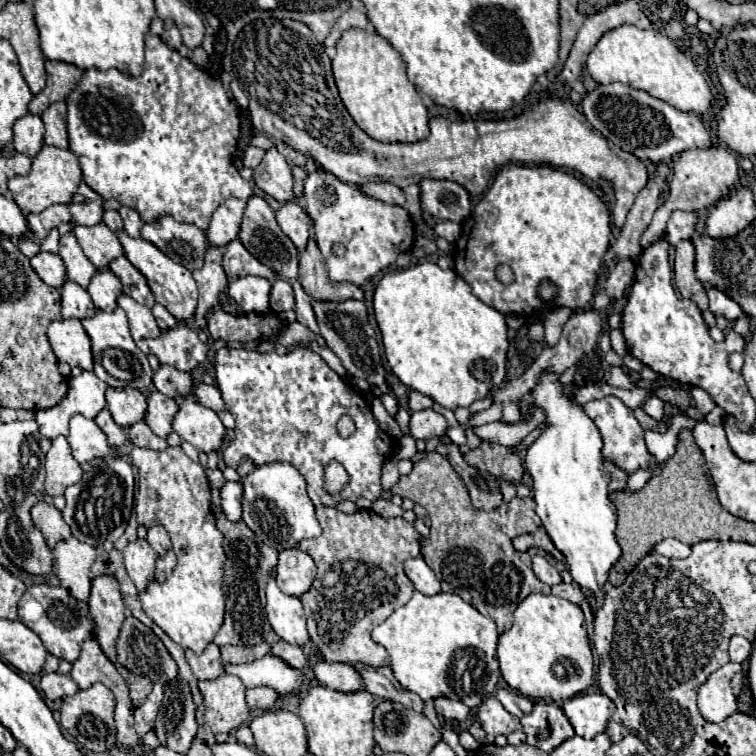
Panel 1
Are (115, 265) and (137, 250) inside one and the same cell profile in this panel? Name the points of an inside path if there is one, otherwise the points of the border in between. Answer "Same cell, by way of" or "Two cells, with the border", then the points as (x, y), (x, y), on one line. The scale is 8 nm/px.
Two cells, with the border (123, 255), (126, 255), (126, 258), (146, 277), (150, 290), (153, 292), (155, 303)

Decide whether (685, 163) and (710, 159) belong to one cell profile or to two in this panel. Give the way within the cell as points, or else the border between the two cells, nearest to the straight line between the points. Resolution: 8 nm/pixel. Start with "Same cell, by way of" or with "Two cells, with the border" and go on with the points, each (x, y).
Same cell, by way of (698, 165)

